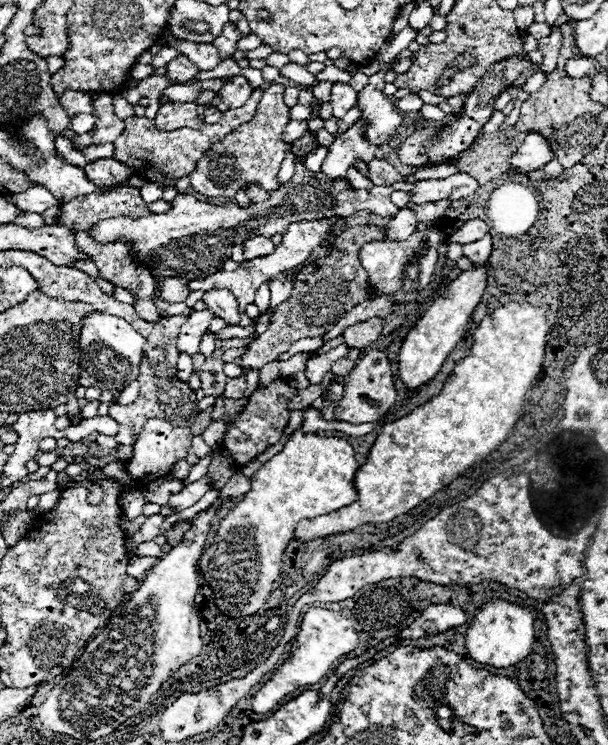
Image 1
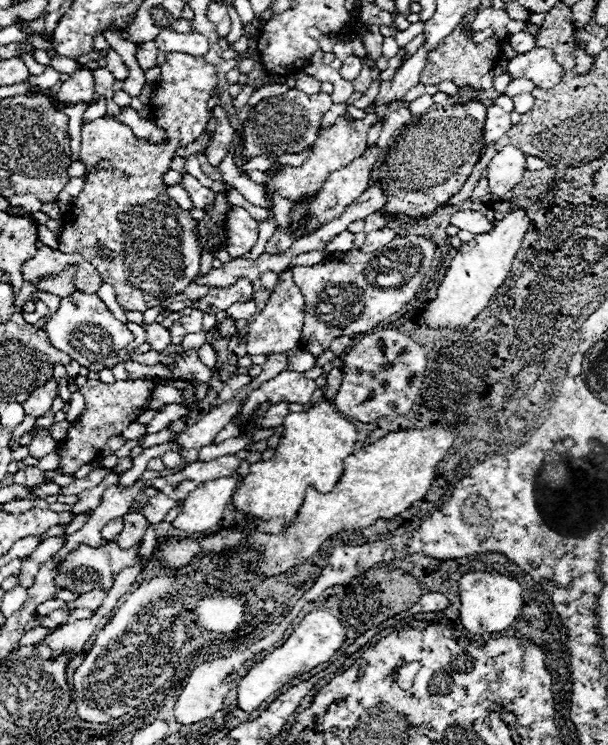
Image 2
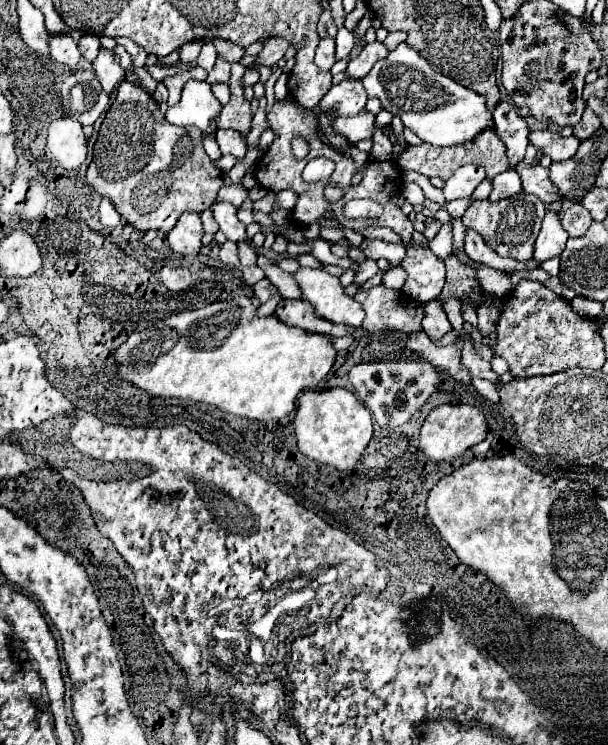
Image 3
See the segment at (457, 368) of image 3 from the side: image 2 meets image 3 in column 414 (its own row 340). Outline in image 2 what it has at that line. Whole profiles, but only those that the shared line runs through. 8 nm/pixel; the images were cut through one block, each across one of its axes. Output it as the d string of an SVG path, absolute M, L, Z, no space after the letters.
M340 336L340 338L334 338L334 340L332 340L330 350L340 356L340 354L344 354L350 346L352 346L352 336L348 336L348 338L346 338L346 336Z

